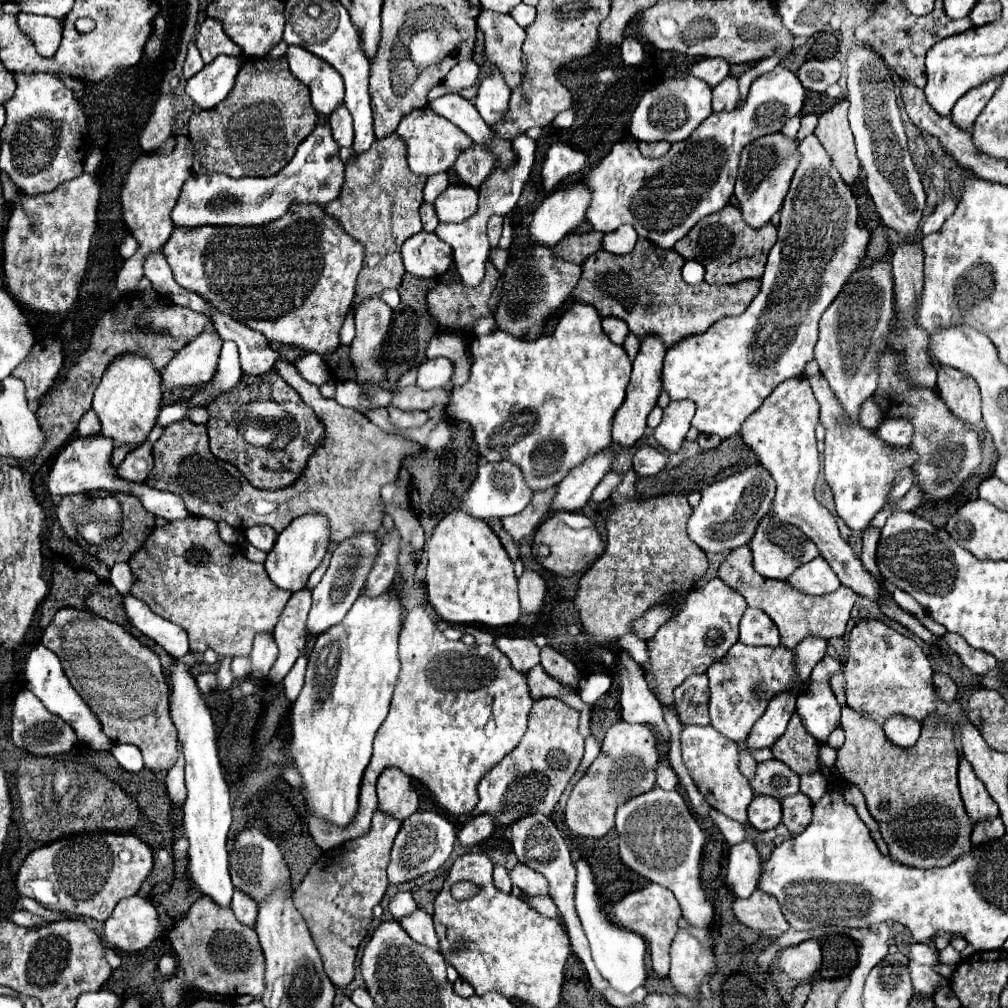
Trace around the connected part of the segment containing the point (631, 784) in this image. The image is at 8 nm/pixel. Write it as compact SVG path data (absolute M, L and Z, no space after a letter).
M616 722L604 738L602 750L598 758L590 764L586 774L574 784L566 810L564 822L574 836L580 838L604 838L614 828L616 808L622 800L630 800L644 792L650 792L656 786L656 766L660 762L660 754L656 748L656 736L644 724Z

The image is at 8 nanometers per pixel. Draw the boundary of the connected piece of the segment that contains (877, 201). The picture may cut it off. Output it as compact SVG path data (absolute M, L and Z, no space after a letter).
M852 46L846 56L848 68L848 120L856 138L858 158L866 176L868 194L876 206L876 212L884 226L894 228L902 236L910 236L920 220L926 202L926 194L920 182L920 174L908 152L908 138L904 134L900 110L896 104L894 74L888 64L866 46Z

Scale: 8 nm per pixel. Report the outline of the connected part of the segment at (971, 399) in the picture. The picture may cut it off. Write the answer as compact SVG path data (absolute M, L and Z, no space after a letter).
M940 368L936 386L940 398L958 420L974 428L982 424L980 390L976 388L974 380L968 380L968 376L960 376L960 372L956 372L954 368Z

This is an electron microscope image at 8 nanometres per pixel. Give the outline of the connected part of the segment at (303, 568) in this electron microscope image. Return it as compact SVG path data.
M300 516L288 528L284 528L284 532L278 534L272 552L264 562L266 572L278 588L298 592L300 588L306 586L308 576L322 564L326 548L328 548L328 520L324 520L324 516Z

